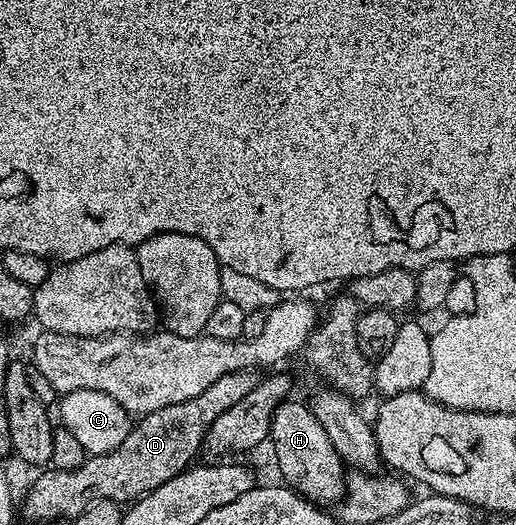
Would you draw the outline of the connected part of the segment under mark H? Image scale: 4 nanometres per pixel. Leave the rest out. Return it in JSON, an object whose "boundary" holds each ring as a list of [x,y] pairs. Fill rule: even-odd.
{"boundary":[[[294,400],[282,401],[280,407],[276,407],[270,424],[268,441],[269,444],[274,444],[274,457],[278,460],[278,469],[283,477],[281,480],[306,500],[322,507],[330,507],[330,504],[333,506],[346,496],[347,466],[336,447],[332,447],[328,431],[320,427],[320,419],[312,415],[309,404],[302,402],[301,405]]]}

